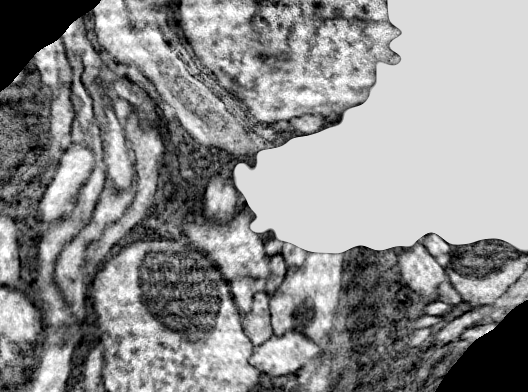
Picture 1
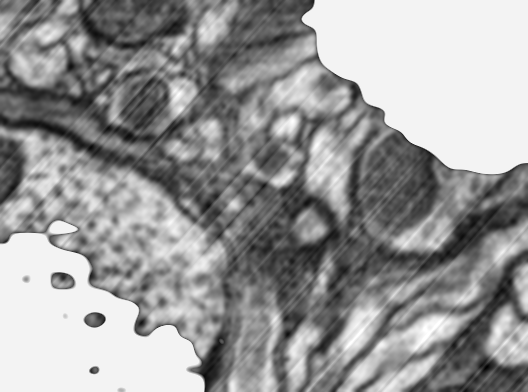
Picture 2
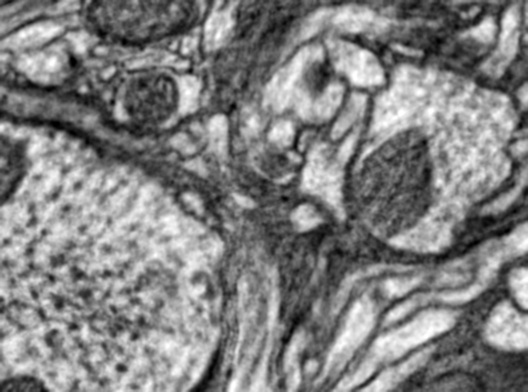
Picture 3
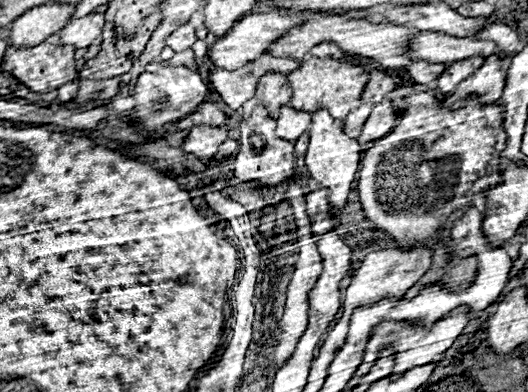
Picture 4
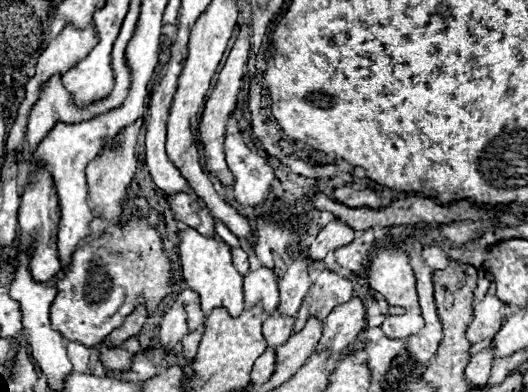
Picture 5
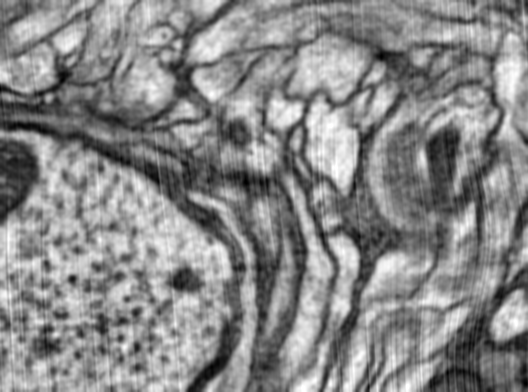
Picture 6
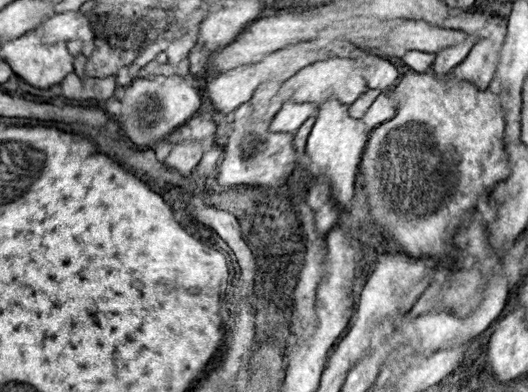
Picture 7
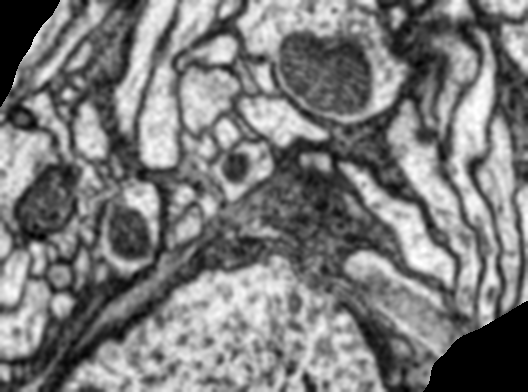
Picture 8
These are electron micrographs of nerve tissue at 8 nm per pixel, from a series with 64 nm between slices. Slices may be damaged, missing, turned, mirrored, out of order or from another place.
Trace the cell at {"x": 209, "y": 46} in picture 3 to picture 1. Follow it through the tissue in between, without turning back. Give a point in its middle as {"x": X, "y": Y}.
{"x": 422, "y": 274}

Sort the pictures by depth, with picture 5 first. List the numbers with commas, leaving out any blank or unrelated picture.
5, 6, 4, 7, 8, 2, 3, 1

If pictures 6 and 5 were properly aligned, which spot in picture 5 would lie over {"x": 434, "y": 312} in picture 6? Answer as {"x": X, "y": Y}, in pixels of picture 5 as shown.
{"x": 65, "y": 118}

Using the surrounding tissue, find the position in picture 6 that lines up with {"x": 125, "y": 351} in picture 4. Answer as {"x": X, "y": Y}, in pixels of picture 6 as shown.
{"x": 130, "y": 361}

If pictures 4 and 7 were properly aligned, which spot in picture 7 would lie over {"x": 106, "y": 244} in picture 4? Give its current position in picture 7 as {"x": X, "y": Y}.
{"x": 103, "y": 251}

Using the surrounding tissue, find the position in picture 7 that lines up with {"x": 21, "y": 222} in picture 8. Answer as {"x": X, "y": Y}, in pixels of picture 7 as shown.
{"x": 97, "y": 10}

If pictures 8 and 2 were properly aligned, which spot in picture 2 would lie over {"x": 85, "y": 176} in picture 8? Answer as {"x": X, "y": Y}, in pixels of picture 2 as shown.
{"x": 176, "y": 38}

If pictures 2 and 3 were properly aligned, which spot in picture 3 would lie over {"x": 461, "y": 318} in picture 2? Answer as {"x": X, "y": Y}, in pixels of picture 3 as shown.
{"x": 461, "y": 310}

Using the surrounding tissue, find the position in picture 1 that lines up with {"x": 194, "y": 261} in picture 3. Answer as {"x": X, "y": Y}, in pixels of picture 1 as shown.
{"x": 266, "y": 91}

